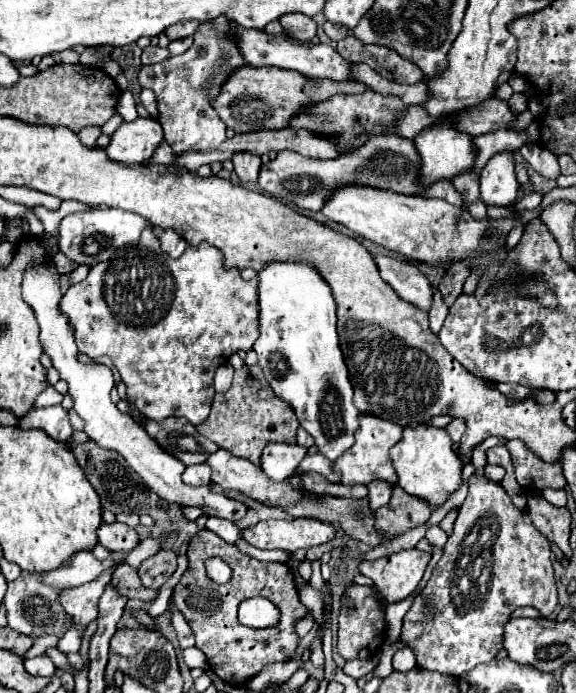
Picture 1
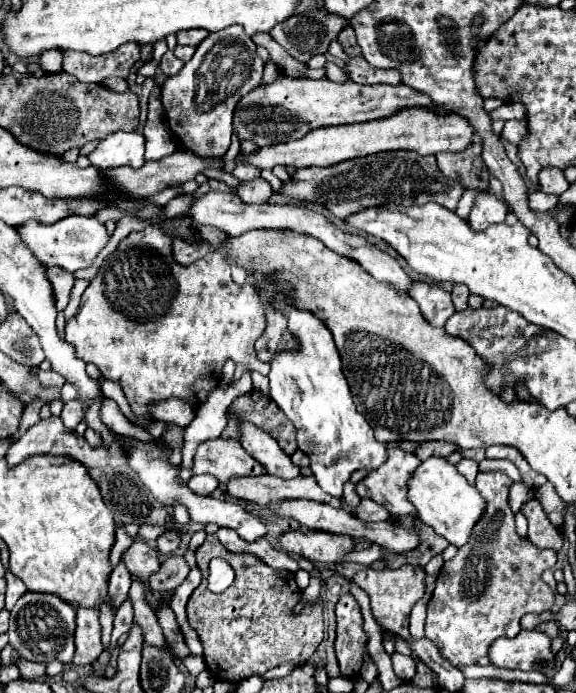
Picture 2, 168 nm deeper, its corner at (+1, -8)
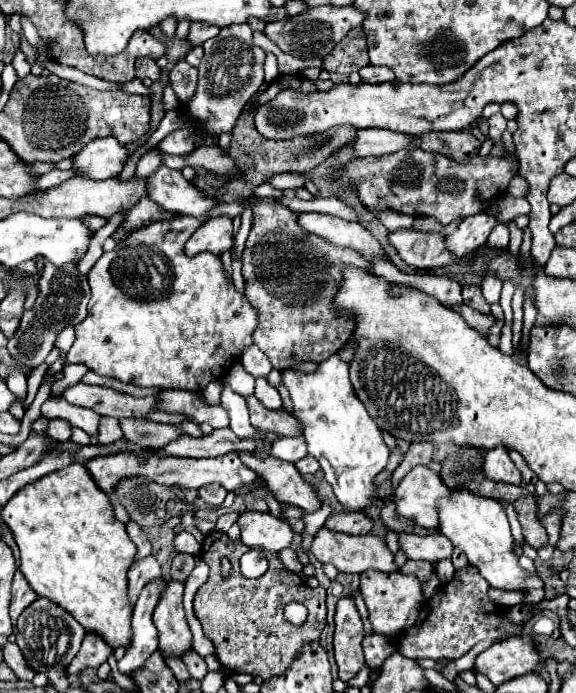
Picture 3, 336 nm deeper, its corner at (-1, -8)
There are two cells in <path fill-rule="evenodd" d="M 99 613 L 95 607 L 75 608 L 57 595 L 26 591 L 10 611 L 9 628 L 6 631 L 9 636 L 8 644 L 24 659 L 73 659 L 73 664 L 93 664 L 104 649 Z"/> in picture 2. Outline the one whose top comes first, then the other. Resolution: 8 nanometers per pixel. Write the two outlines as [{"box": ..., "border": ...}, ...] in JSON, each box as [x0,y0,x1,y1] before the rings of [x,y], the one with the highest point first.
[{"box":[7,591,76,661],"border":[[[26,591],[10,611],[7,634],[9,645],[24,659],[51,659],[69,661],[73,659],[76,648],[74,634],[76,628],[76,608],[57,595]]]},{"box":[72,607,103,665],"border":[[[76,607],[76,628],[74,634],[75,654],[72,663],[89,665],[96,662],[103,651],[99,610],[95,607]]]}]

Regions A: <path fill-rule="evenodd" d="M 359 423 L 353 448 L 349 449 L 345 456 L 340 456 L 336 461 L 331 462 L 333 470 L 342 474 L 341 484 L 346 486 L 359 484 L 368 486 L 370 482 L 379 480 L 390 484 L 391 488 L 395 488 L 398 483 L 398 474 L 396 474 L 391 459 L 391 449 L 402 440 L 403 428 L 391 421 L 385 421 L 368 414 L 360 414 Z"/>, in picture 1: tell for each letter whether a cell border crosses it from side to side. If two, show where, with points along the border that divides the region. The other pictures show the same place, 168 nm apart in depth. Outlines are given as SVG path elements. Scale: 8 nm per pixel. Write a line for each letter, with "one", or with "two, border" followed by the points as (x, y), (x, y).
A: one

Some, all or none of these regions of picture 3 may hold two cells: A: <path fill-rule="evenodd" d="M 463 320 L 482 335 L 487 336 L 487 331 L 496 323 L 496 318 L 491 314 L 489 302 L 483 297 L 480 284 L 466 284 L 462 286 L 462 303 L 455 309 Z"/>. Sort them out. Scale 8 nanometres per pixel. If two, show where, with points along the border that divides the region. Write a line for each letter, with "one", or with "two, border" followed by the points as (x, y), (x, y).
A: two, border (462, 302), (484, 314), (490, 314)

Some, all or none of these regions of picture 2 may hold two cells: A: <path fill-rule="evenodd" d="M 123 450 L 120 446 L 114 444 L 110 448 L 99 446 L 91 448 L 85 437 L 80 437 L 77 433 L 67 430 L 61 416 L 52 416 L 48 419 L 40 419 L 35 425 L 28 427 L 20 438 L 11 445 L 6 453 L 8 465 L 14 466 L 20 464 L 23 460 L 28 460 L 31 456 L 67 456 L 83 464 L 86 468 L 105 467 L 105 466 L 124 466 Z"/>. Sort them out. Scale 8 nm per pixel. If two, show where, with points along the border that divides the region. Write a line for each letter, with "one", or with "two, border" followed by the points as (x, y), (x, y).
A: one

